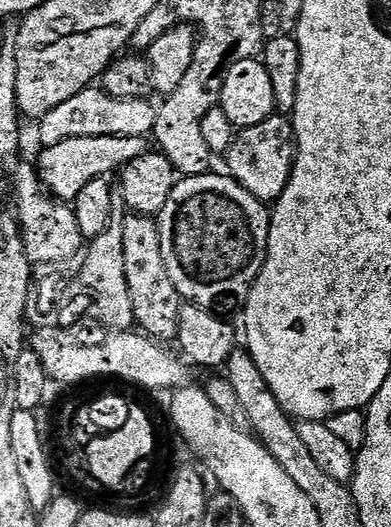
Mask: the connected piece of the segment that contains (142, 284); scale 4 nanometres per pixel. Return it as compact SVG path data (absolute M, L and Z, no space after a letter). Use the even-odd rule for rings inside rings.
M130 212L125 215L123 228L125 271L132 307L135 308L135 323L140 327L141 333L159 343L169 343L166 342L169 338L170 341L177 339L184 300L176 284L172 284L172 276L168 276L168 267L164 265L158 223L153 217Z

